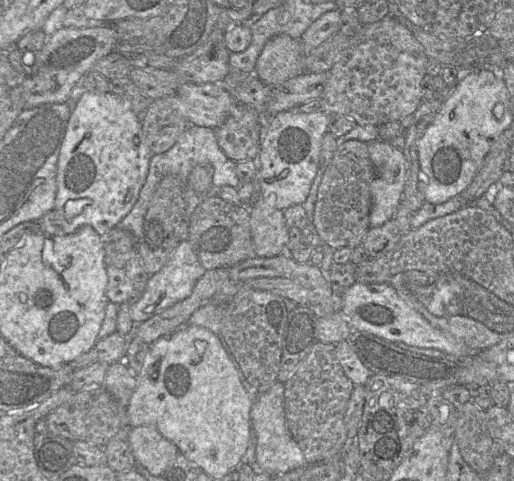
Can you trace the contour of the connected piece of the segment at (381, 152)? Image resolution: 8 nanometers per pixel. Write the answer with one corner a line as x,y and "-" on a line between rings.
377,139
367,144
370,159
376,169
376,177
371,184
369,224
372,228
394,218
403,197
407,159
402,149
388,141

